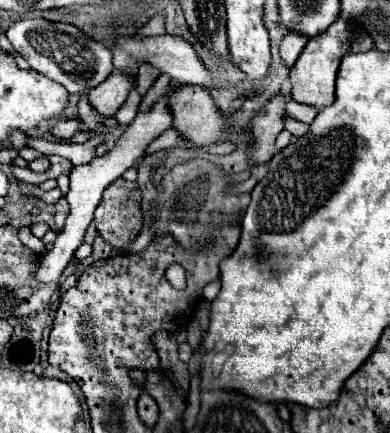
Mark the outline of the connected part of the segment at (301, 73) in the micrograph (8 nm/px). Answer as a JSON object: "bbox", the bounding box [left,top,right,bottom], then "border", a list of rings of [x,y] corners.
{"bbox":[290,20,374,108],"border":[[[344,20],[334,22],[326,32],[308,40],[306,48],[298,56],[296,64],[290,68],[290,82],[292,82],[292,100],[316,108],[326,108],[334,102],[334,82],[338,74],[338,66],[344,54],[366,52],[374,48],[372,38],[368,32],[356,24],[348,24]]]}

